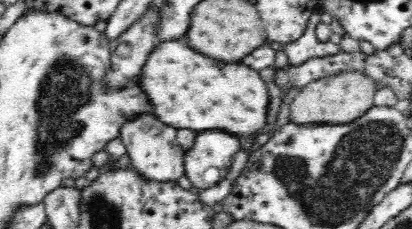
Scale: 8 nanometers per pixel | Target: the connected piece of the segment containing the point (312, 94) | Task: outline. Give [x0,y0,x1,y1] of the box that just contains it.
[290,72,375,125]

